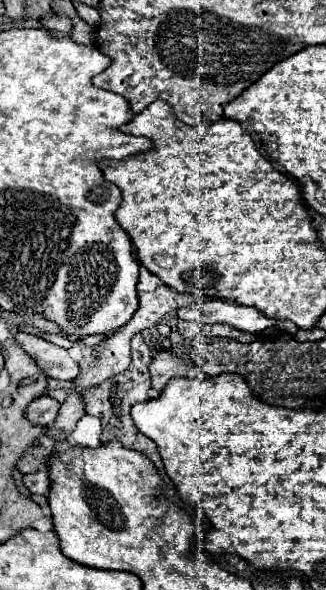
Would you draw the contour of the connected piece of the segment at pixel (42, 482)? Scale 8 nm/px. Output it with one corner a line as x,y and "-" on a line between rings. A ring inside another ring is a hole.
42,468
34,474
26,474
24,476
24,486
32,492
32,494
48,494
48,486
50,486
50,480
48,480
48,468

